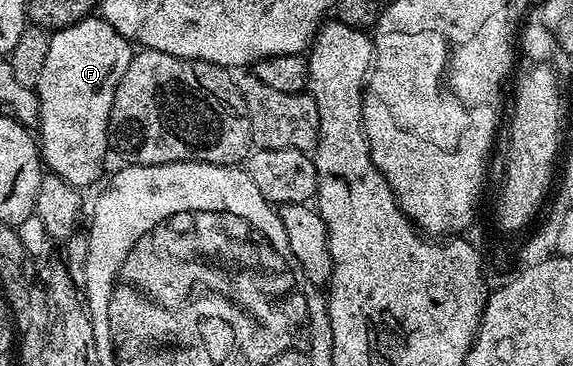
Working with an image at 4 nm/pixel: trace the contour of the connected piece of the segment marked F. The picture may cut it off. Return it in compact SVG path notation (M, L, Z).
M100 16L84 18L81 22L55 31L50 37L50 52L46 52L46 65L42 67L42 76L34 87L36 95L40 97L38 145L43 165L73 188L85 188L84 186L91 182L98 181L104 170L104 157L110 154L110 108L114 104L114 92L122 80L122 72L126 72L133 53L129 39L123 38Z

